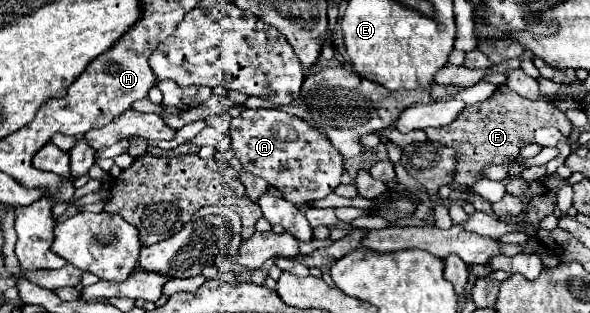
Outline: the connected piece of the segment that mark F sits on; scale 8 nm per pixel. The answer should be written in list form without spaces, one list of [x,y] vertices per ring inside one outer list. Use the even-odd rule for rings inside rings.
[[[499,86],[495,94],[475,106],[465,106],[463,112],[451,126],[441,128],[427,128],[425,134],[431,142],[441,146],[449,146],[457,152],[457,166],[455,166],[455,182],[461,186],[471,186],[475,182],[475,174],[483,170],[487,164],[509,162],[511,158],[519,156],[519,148],[533,142],[533,132],[541,126],[553,126],[563,134],[571,132],[571,122],[567,116],[549,102],[535,102],[527,100],[513,90]]]

